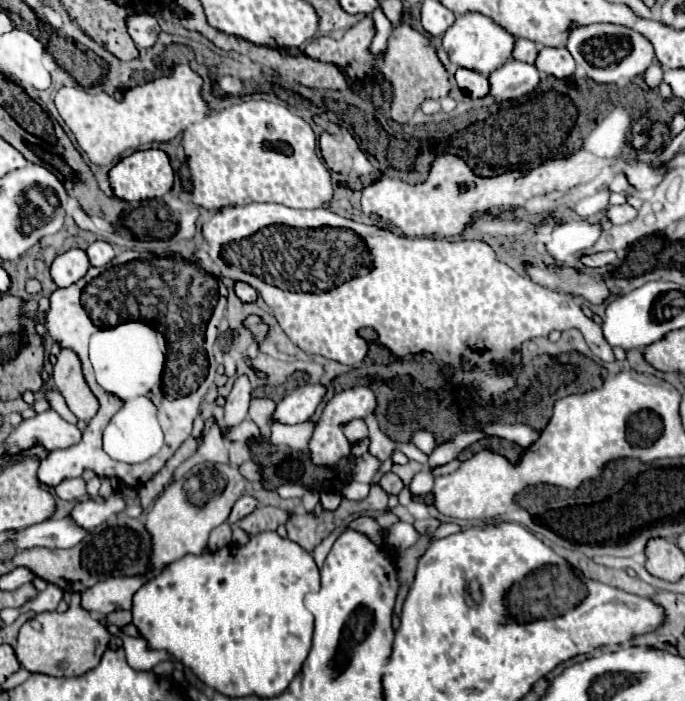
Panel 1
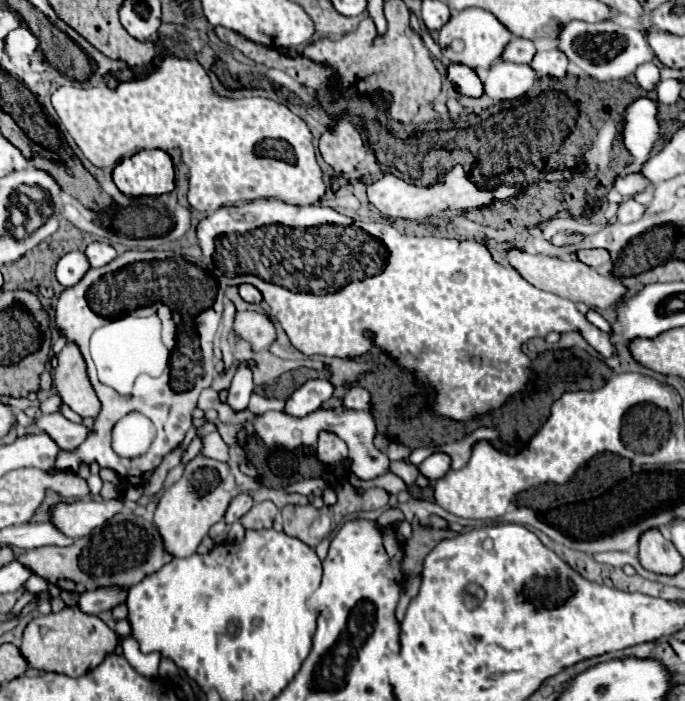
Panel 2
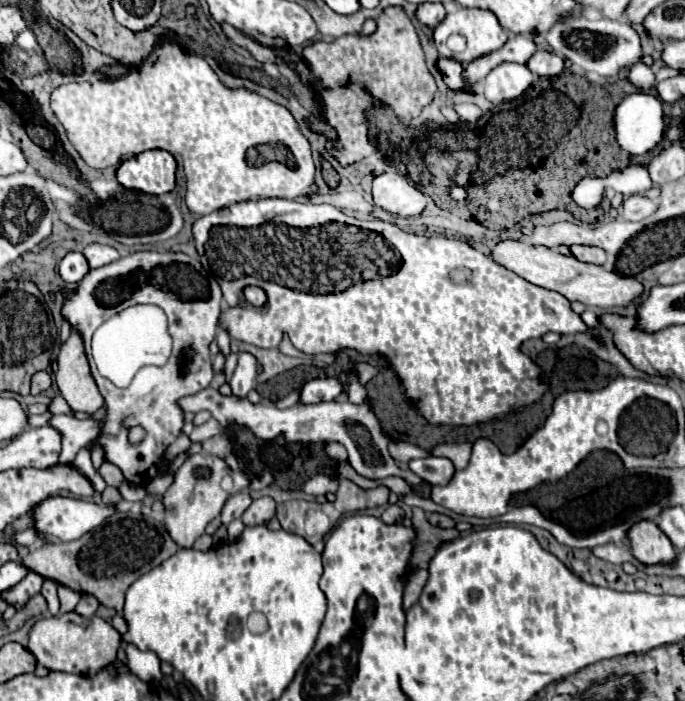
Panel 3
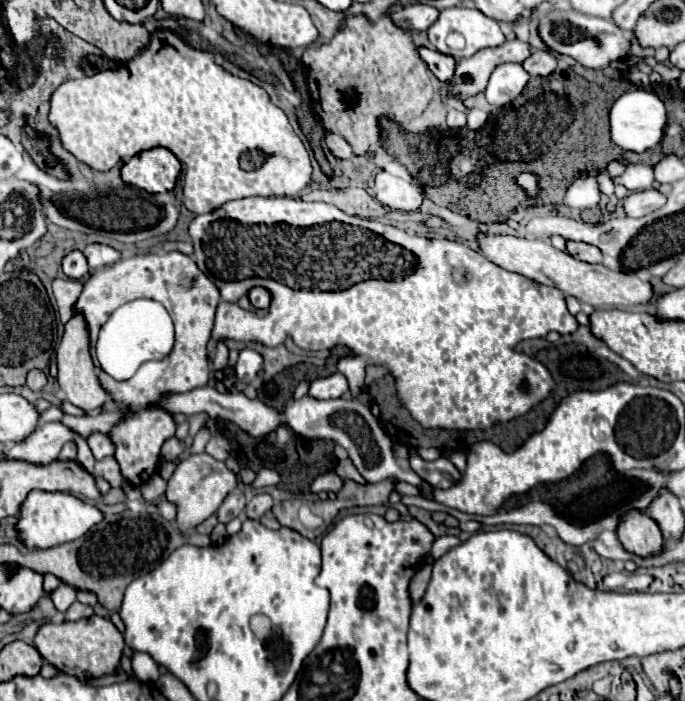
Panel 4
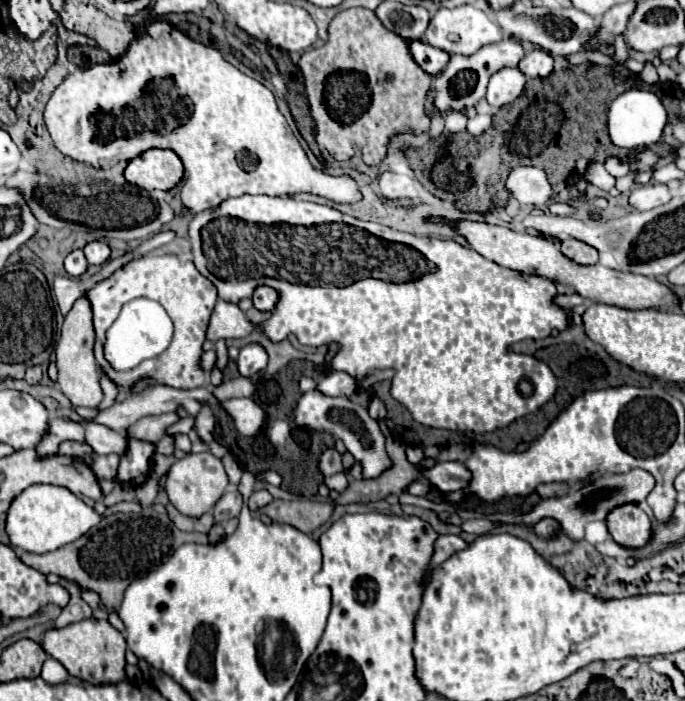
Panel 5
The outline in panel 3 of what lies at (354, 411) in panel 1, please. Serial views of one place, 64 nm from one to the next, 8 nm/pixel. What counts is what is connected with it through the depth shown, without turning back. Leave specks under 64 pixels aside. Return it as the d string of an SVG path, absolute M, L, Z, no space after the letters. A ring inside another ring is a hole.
M350 374L349 378L349 392L348 399L351 403L361 405L366 402L365 386L358 382L356 374Z

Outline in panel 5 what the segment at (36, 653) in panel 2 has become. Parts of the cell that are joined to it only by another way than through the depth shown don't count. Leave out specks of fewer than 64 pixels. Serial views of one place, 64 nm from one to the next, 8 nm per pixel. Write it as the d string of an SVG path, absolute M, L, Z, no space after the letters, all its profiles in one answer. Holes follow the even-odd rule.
M88 618L82 622L68 624L64 628L50 628L46 630L40 646L48 656L58 660L70 676L90 682L90 684L114 684L124 678L124 652L126 640L124 636L108 622L98 618Z

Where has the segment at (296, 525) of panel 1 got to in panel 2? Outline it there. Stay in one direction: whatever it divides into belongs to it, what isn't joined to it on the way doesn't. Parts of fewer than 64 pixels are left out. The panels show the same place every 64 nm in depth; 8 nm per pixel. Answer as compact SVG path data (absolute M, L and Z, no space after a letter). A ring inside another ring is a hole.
M286 506L282 508L282 518L284 518L284 532L292 538L302 540L306 546L314 548L320 540L312 538L308 534L310 524L314 522L314 518L320 514L320 510L316 510L314 506Z

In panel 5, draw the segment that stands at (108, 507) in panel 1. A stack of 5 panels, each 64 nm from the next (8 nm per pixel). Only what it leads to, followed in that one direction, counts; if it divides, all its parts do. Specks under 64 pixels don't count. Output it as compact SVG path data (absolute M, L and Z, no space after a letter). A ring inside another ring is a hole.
M34 484L26 488L12 502L8 510L8 520L6 520L6 532L16 548L22 548L34 554L44 554L44 552L52 552L64 544L78 540L84 532L88 532L98 522L100 522L98 512L92 506L84 504L70 490L62 486Z

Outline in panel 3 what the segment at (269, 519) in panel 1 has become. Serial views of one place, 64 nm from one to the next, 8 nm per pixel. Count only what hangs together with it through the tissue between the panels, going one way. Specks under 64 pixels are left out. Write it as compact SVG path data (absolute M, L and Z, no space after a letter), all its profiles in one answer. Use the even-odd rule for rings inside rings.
M264 496L250 504L250 508L242 514L242 522L244 526L262 526L270 522L274 516L276 516L276 504L272 498Z

